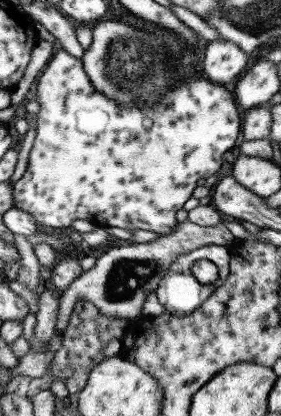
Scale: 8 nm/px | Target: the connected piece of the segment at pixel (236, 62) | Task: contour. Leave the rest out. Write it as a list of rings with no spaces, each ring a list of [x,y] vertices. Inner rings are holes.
[[[224,39],[210,41],[204,54],[204,73],[212,83],[228,83],[246,71],[249,55]]]

